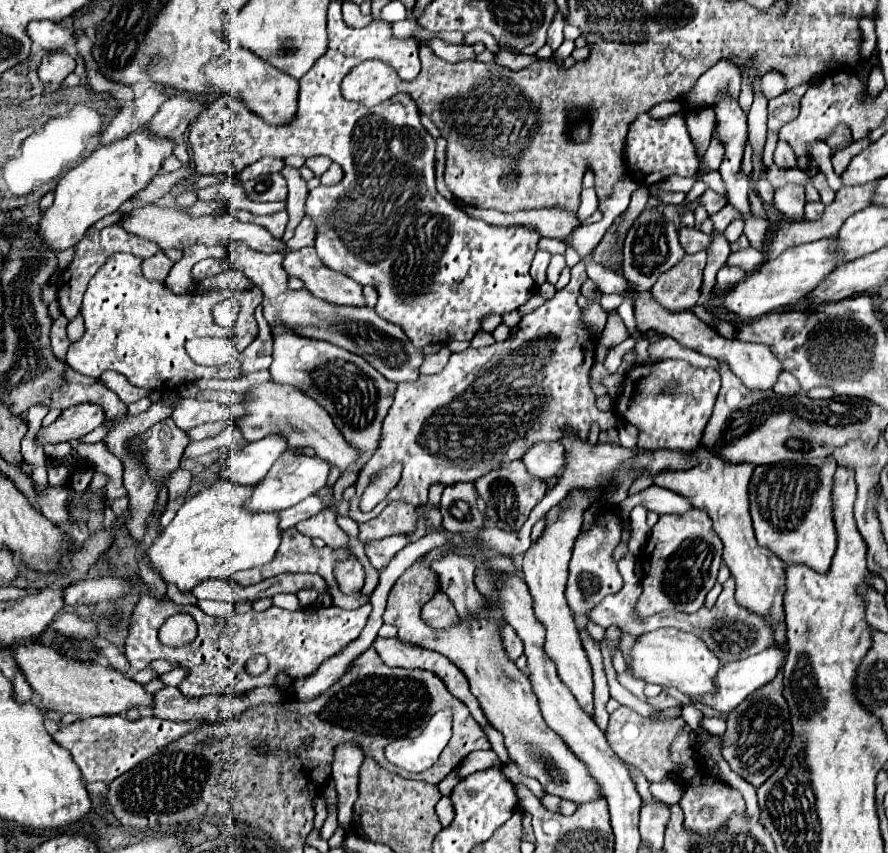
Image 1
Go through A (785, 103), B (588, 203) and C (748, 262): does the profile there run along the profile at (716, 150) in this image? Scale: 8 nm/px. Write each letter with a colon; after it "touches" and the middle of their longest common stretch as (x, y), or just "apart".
A: apart
B: apart
C: apart

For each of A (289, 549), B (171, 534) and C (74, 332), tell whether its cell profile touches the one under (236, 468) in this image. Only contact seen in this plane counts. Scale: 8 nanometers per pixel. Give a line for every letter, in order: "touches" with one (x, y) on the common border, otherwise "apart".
A: apart
B: touches (236, 482)
C: apart

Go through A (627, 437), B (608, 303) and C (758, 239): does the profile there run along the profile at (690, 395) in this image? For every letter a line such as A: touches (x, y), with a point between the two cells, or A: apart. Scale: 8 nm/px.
A: touches (636, 427)
B: apart
C: apart

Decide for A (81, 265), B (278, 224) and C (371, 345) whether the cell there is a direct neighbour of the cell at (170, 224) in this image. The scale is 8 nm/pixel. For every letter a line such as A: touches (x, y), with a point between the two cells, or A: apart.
A: touches (139, 236)
B: touches (264, 229)
C: touches (255, 249)

